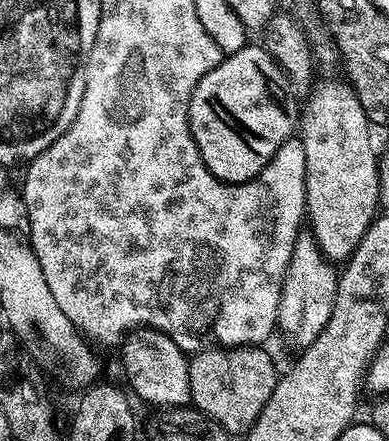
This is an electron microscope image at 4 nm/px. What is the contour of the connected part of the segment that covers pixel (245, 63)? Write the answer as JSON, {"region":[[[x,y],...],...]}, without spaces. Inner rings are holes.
{"region":[[[248,43],[241,51],[224,56],[191,96],[189,123],[191,134],[203,156],[205,167],[217,179],[240,185],[257,177],[273,159],[273,155],[296,132],[301,116],[301,105],[291,87],[291,81],[282,67],[267,53],[262,44]]]}

